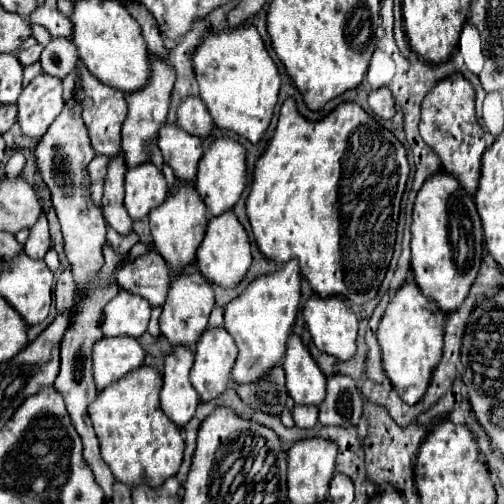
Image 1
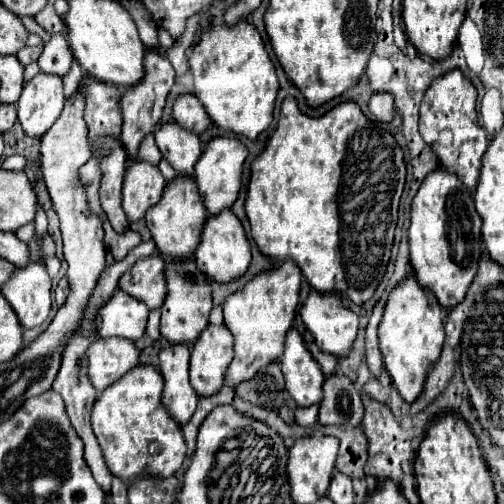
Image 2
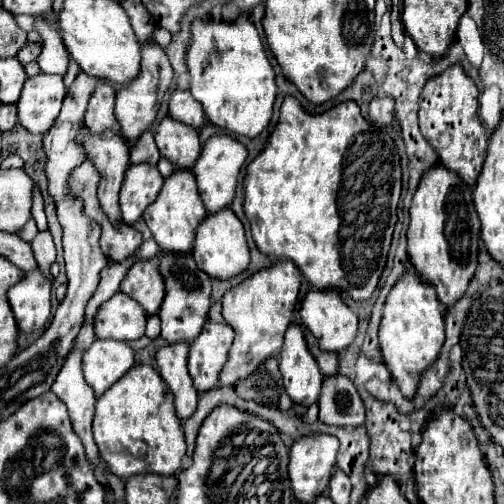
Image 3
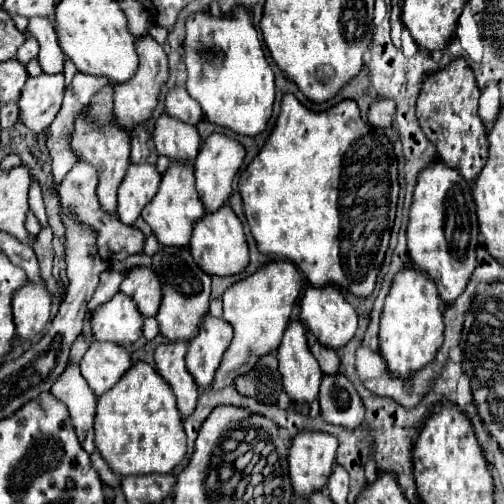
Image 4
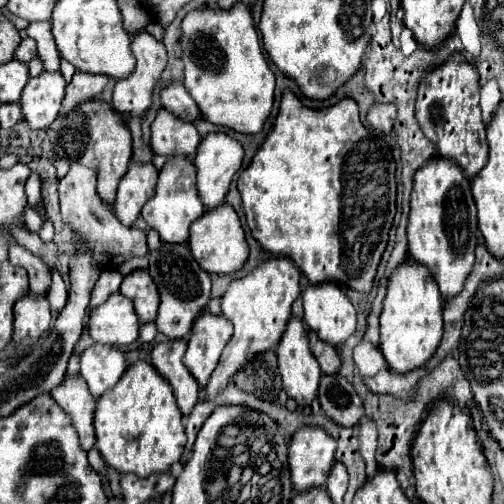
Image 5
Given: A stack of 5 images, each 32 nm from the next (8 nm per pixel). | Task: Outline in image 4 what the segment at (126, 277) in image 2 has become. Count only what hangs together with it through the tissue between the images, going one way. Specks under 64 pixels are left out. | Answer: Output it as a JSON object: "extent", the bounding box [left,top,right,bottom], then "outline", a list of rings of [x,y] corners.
{"extent":[120,266,162,318],"outline":[[[136,266],[132,268],[124,282],[120,284],[120,292],[130,296],[136,306],[138,312],[142,312],[142,318],[154,318],[162,300],[162,292],[160,292],[160,282],[154,276],[152,268],[148,266]]]}

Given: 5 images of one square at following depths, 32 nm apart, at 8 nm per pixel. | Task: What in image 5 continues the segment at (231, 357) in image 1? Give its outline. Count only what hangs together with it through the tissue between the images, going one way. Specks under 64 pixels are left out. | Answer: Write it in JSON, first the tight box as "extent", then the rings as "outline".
{"extent":[184,310,232,386],"outline":[[[204,310],[192,328],[192,336],[188,338],[188,350],[184,354],[184,364],[204,386],[218,366],[220,354],[232,336],[232,324],[224,320],[224,316],[212,316],[212,312]]]}

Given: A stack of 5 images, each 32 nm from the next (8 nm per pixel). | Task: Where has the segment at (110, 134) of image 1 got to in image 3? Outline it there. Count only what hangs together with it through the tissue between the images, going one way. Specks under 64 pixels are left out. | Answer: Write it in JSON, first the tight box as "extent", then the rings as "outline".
{"extent":[84,84,120,134],"outline":[[[104,84],[104,86],[96,88],[94,94],[90,96],[84,120],[86,120],[88,128],[94,134],[100,134],[104,130],[114,130],[114,132],[120,130],[120,124],[118,124],[118,120],[114,116],[116,88],[118,86],[114,86],[114,84]]]}

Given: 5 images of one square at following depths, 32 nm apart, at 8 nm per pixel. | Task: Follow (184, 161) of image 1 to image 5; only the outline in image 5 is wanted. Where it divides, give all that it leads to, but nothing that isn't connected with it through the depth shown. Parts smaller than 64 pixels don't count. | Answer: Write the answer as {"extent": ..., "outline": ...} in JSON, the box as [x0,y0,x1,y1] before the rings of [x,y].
{"extent":[150,108,200,156],"outline":[[[162,108],[150,126],[150,146],[156,154],[186,154],[194,156],[200,144],[200,134],[194,124],[180,120]]]}

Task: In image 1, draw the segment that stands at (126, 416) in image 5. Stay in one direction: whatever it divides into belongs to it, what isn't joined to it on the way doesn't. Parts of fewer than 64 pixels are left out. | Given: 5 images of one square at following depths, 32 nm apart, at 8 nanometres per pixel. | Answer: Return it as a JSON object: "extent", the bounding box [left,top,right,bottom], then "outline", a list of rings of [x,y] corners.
{"extent":[88,366,184,486],"outline":[[[140,366],[102,390],[88,408],[102,458],[122,484],[136,486],[144,480],[152,486],[160,486],[166,478],[174,476],[182,464],[184,438],[180,428],[172,424],[160,408],[160,388],[160,372],[152,366]]]}

